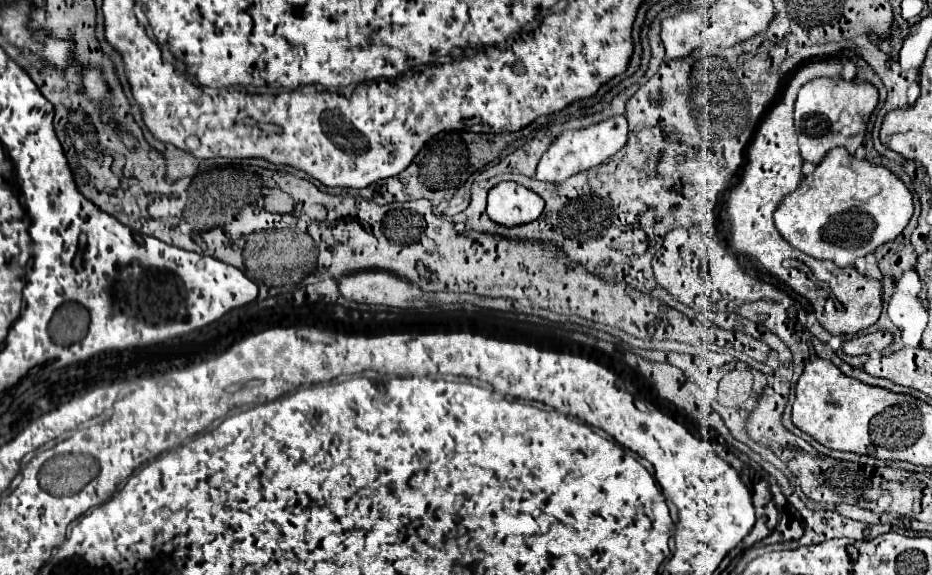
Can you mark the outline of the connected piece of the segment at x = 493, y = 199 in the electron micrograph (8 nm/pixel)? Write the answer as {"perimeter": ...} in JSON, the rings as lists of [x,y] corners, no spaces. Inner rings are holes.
{"perimeter":[[[501,182],[489,190],[487,214],[495,224],[521,226],[533,222],[543,212],[543,198],[521,184]]]}

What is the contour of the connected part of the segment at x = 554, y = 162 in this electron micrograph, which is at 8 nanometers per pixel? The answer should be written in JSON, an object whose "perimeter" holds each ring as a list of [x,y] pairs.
{"perimeter":[[[613,116],[605,122],[593,124],[589,128],[581,130],[567,130],[563,132],[551,148],[543,154],[535,178],[541,182],[563,182],[583,170],[589,170],[593,166],[599,166],[607,158],[611,158],[615,152],[619,152],[627,144],[627,120],[625,116]]]}

